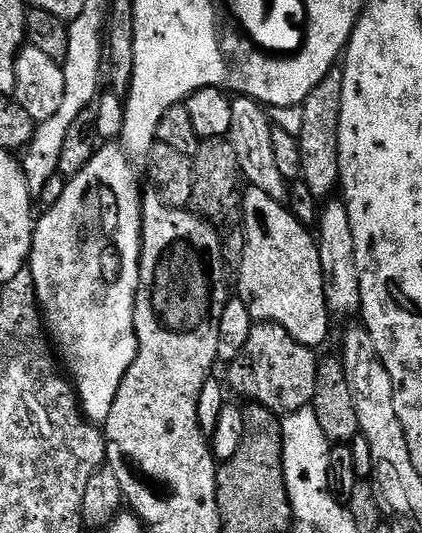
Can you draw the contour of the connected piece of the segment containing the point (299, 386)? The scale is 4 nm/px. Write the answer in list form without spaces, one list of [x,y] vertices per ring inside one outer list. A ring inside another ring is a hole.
[[[255,322],[244,347],[226,367],[225,382],[241,397],[247,398],[243,400],[248,403],[264,406],[275,414],[286,416],[314,403],[320,363],[315,354],[312,347],[293,340],[285,328],[272,322]]]

